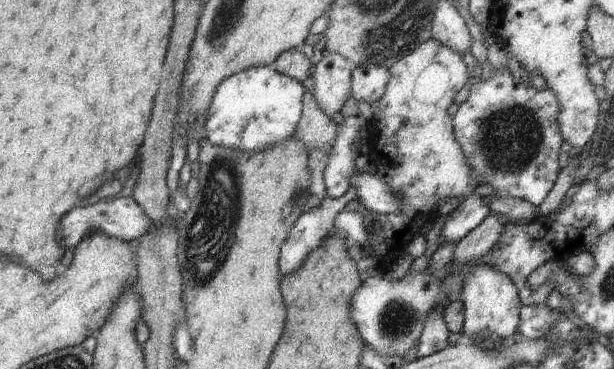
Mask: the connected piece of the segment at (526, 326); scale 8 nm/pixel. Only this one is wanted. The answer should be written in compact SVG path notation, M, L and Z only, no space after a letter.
M523 305L520 311L518 332L526 339L544 338L552 332L552 324L560 320L564 311L556 311L544 305Z

